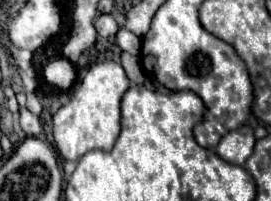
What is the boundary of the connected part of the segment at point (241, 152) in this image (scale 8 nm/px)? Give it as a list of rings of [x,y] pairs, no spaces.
[[[241,126],[229,134],[225,134],[221,138],[221,142],[217,144],[217,154],[237,166],[243,166],[247,162],[247,158],[251,156],[255,146],[255,136],[253,136],[253,128],[251,126]]]

